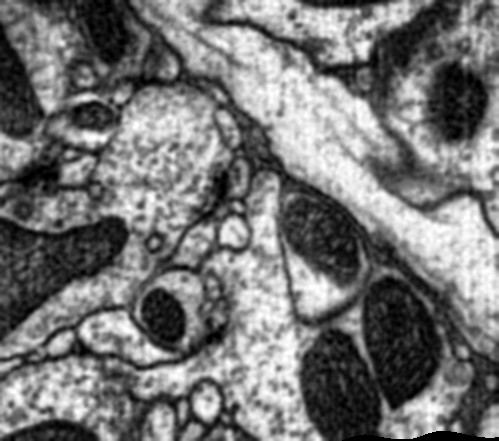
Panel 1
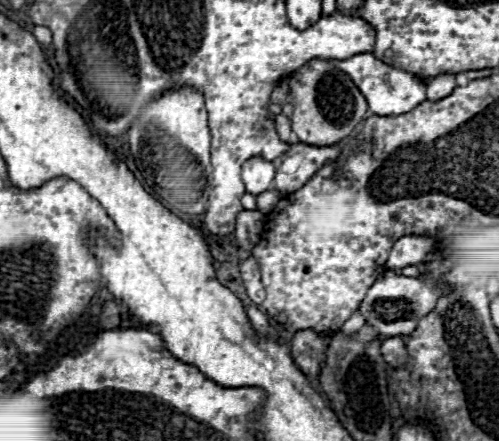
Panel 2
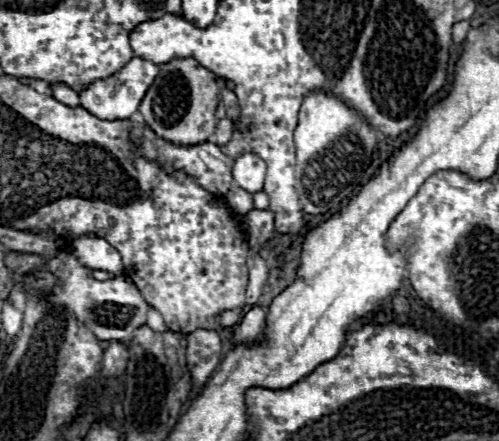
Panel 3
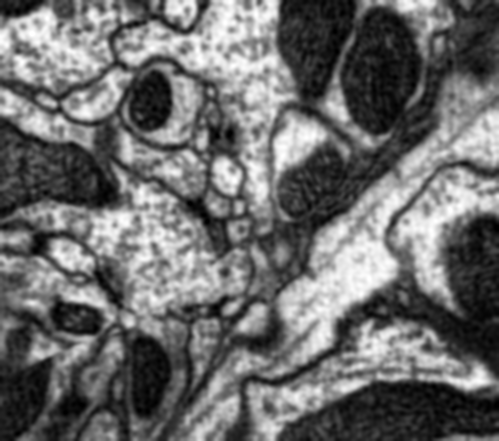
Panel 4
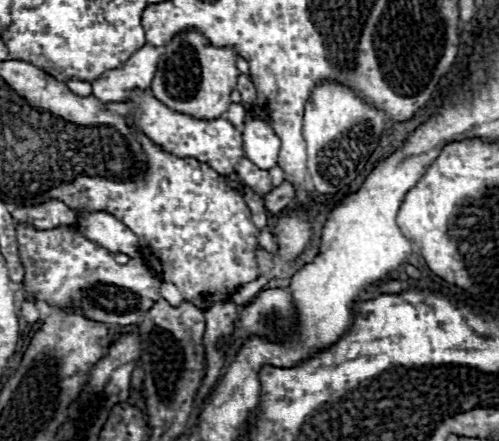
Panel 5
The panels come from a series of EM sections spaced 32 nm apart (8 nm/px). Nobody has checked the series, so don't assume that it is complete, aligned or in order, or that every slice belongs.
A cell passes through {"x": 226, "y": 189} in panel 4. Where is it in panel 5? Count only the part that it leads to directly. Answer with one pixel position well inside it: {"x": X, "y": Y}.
{"x": 262, "y": 144}

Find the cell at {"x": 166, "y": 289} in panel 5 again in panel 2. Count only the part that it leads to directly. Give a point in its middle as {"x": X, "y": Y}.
{"x": 355, "y": 321}

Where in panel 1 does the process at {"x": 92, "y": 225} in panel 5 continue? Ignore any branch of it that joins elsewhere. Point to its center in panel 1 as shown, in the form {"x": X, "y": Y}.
{"x": 74, "y": 173}

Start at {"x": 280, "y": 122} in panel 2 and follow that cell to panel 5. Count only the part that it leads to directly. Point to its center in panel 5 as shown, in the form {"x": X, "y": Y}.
{"x": 236, "y": 115}

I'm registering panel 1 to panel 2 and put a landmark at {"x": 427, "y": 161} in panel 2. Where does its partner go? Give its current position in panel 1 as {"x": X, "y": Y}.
{"x": 67, "y": 266}

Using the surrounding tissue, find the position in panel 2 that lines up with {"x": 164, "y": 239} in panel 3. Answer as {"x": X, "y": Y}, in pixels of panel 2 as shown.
{"x": 344, "y": 236}

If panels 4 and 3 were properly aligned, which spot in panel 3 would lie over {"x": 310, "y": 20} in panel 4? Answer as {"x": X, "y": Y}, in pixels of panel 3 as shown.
{"x": 329, "y": 11}

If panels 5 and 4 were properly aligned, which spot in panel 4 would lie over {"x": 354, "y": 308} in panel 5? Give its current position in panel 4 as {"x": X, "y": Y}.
{"x": 340, "y": 326}

